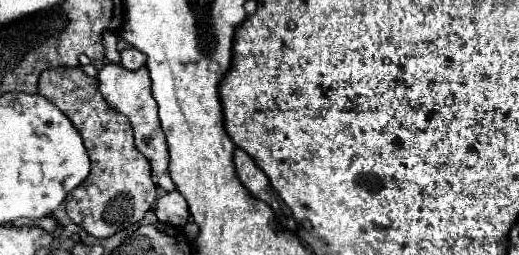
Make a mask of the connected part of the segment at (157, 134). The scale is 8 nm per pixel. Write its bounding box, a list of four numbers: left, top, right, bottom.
[99,65,175,191]

